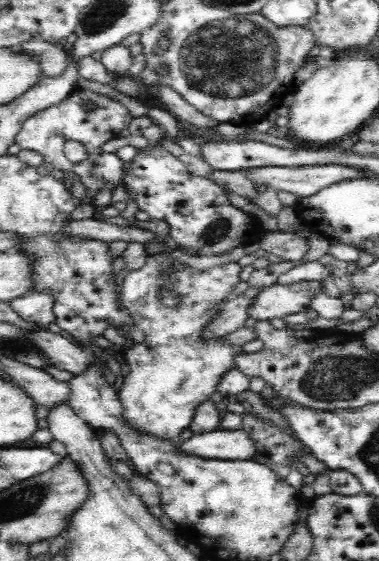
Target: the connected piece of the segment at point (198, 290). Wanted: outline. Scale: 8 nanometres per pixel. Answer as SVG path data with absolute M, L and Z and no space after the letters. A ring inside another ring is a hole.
M154 255L148 257L146 265L129 272L122 281L121 285L121 303L128 310L128 316L134 321L134 325L142 330L144 341L129 345L126 350L125 363L128 363L130 372L123 377L123 384L119 390L119 400L123 405L123 416L128 419L128 426L136 426L140 431L147 431L150 435L164 439L176 439L180 433L191 425L192 416L195 415L195 409L199 407L203 401L208 400L210 395L218 388L219 381L222 377L236 367L236 357L244 353L241 346L234 346L226 340L224 336L204 336L204 329L208 327L208 323L212 323L220 309L222 309L222 299L230 293L230 289L238 283L238 271L240 267L236 263L224 265L224 267L216 267L208 273L198 273L198 271L190 271L180 269L180 271L172 271L162 267L162 263L170 261L170 257L164 255ZM166 271L166 273L176 273L178 281L168 283L158 279L158 275ZM162 293L169 293L167 297L173 297L175 306L164 304L162 301Z

